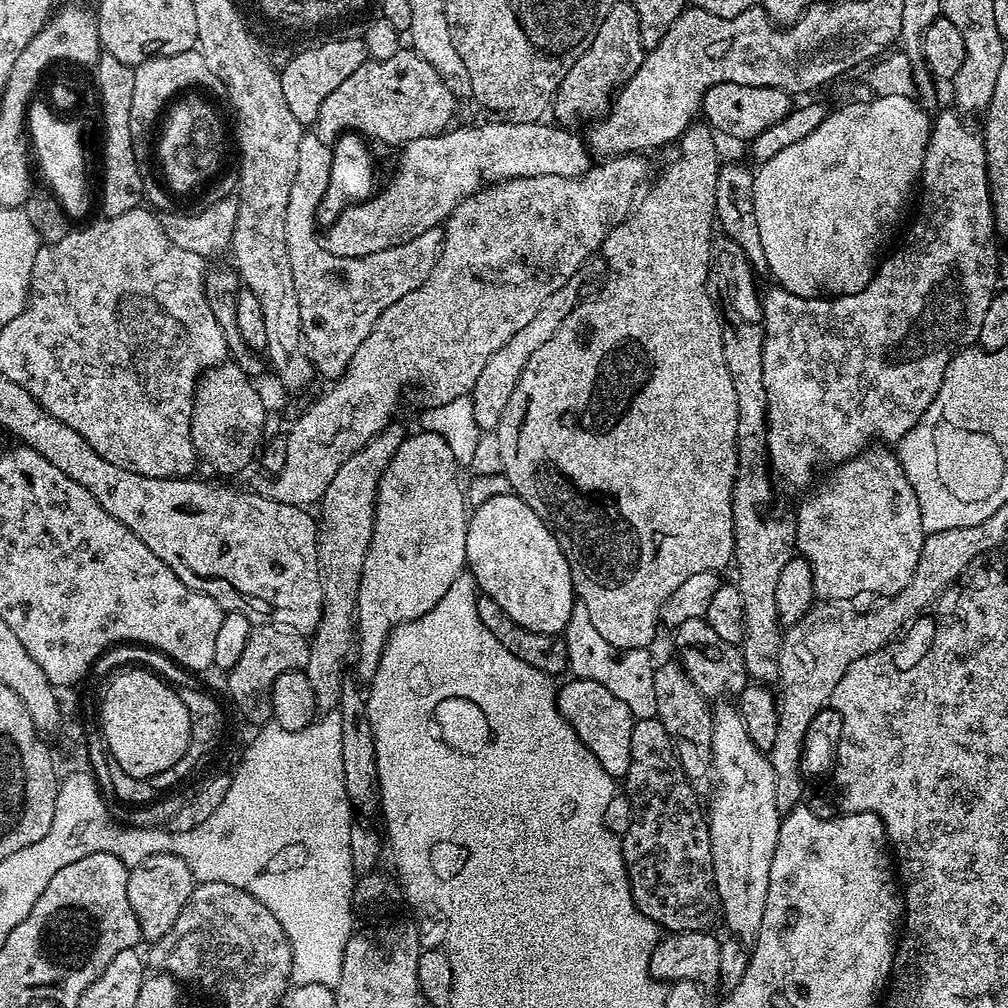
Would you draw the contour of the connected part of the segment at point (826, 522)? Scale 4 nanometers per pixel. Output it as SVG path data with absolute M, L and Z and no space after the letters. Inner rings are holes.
M872 446L847 464L839 465L828 488L808 496L794 513L796 522L795 551L812 566L816 583L816 595L820 598L836 598L844 592L844 568L857 568L859 575L872 576L873 597L897 596L914 578L922 554L924 537L922 510L918 510L918 498L902 470L897 453L887 452L887 447Z

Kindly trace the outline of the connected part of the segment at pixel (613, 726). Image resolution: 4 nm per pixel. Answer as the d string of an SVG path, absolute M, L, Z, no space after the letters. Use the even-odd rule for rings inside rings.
M568 678L564 685L559 685L556 693L556 709L560 712L561 718L574 730L574 734L578 734L578 738L587 746L590 754L602 766L602 770L606 770L606 774L614 778L622 778L627 774L630 770L630 734L634 717L624 702L614 698L614 694L610 694L610 690L606 690L606 686L598 682Z

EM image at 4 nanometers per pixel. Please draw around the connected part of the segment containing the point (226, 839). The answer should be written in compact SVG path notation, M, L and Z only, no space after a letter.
M339 711L323 713L315 722L302 730L282 730L274 722L269 722L259 729L260 732L248 744L248 749L244 752L244 757L240 760L236 772L231 773L232 781L230 790L226 790L226 798L218 805L218 810L202 822L202 826L194 826L191 835L200 840L192 844L192 856L190 863L192 865L193 881L205 884L206 882L226 882L230 886L238 886L238 890L246 890L274 918L278 918L278 926L286 930L286 938L290 942L292 951L292 980L296 984L321 984L327 988L335 989L338 978L342 974L342 954L346 950L346 942L352 936L354 925L352 925L352 906L354 907L353 890L356 885L356 873L350 862L350 830L353 823L348 821L348 817L354 814L354 809L348 800L345 788L345 774L342 769L342 718Z

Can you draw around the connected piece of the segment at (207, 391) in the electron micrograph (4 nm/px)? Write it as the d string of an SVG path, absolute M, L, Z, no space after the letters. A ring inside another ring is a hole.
M225 362L207 369L196 385L196 397L192 399L192 441L197 457L224 476L242 471L251 460L253 463L265 435L266 401L261 389L252 384L253 379L235 362Z

